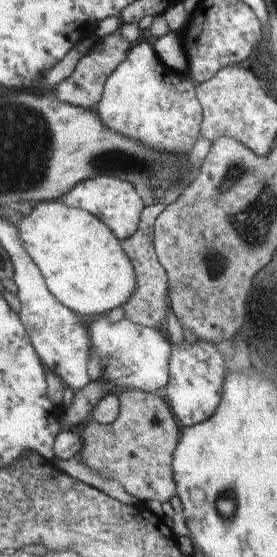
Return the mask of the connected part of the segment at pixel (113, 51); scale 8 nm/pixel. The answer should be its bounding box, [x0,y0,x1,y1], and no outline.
[57,30,132,109]

